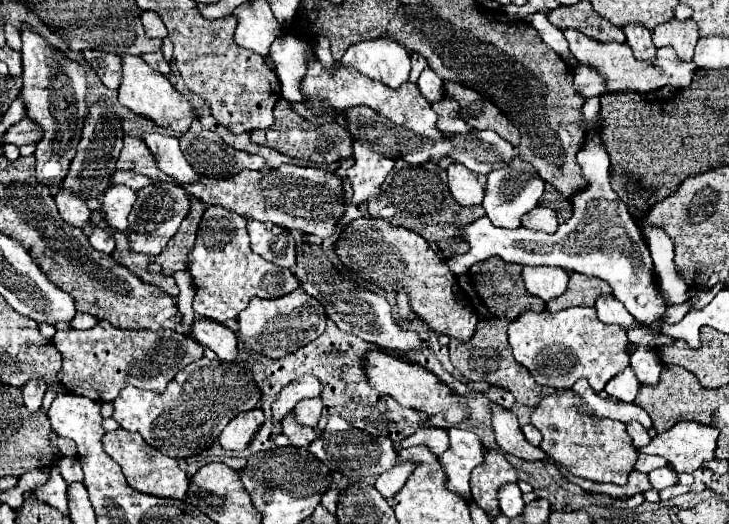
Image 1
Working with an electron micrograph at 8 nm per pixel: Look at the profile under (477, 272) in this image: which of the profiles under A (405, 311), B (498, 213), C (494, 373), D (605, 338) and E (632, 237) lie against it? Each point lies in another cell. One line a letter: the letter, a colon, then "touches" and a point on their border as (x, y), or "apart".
A: apart
B: apart
C: touches (503, 317)
D: touches (527, 311)
E: touches (500, 258)

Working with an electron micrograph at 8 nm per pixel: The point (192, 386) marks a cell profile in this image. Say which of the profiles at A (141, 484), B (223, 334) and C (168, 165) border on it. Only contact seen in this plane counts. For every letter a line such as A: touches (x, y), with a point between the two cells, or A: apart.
A: touches (148, 443)
B: touches (230, 361)
C: apart

